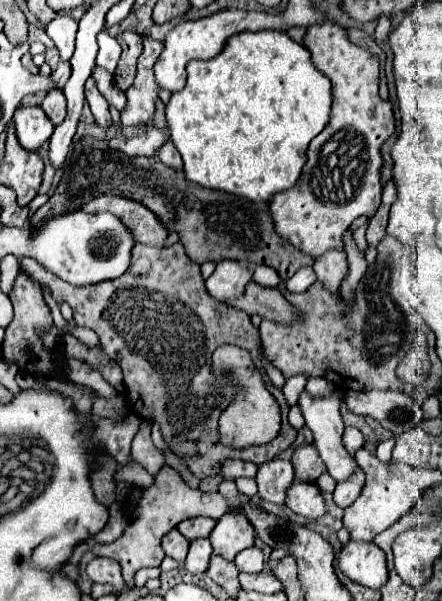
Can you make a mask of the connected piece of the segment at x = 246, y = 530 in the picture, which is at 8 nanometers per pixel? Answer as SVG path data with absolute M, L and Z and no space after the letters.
M224 479L218 491L230 503L230 511L218 519L216 527L210 533L210 543L216 555L232 561L242 549L254 545L256 531L242 513L242 505L246 503L246 497L236 489L236 483Z

